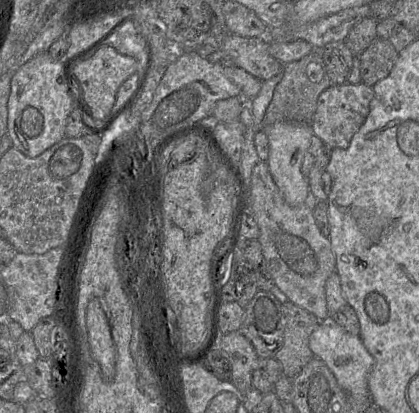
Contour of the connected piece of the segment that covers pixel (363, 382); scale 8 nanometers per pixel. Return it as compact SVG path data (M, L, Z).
M334 320L320 321L309 337L314 357L321 359L335 376L338 384L350 396L369 397L368 375L374 365L374 357L364 346L360 336L353 335Z

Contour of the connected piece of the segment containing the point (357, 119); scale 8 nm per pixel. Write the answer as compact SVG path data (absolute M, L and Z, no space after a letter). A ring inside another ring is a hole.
M363 82L329 86L318 97L317 108L311 121L314 135L320 138L330 149L347 148L352 137L367 118L373 97L373 88Z

